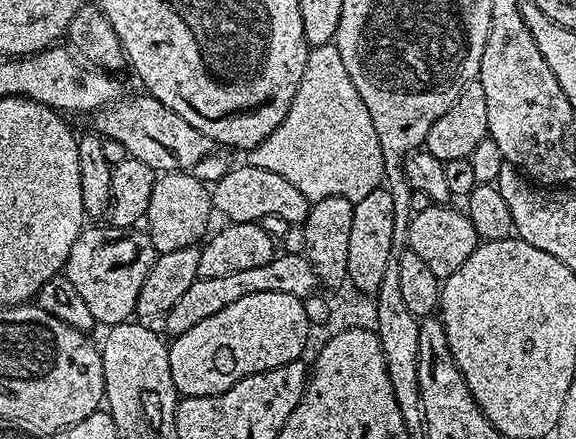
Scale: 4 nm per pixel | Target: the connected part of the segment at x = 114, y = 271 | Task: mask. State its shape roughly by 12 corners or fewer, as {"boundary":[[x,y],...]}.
{"boundary":[[88,225],[63,275],[97,324],[127,322],[156,252],[140,229]]}

